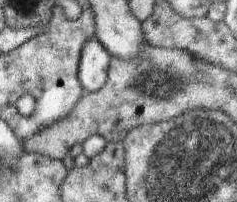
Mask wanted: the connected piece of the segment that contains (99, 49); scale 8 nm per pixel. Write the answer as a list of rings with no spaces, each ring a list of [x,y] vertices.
[[[94,36],[81,51],[77,75],[85,92],[99,91],[107,81],[111,55]]]

